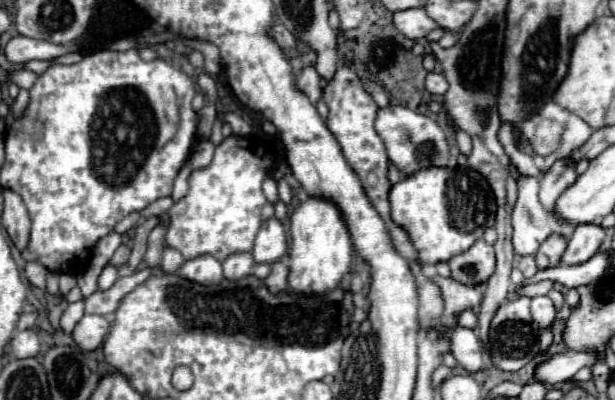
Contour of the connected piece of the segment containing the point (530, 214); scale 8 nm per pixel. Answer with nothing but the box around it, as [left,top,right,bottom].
[512,177,566,257]

